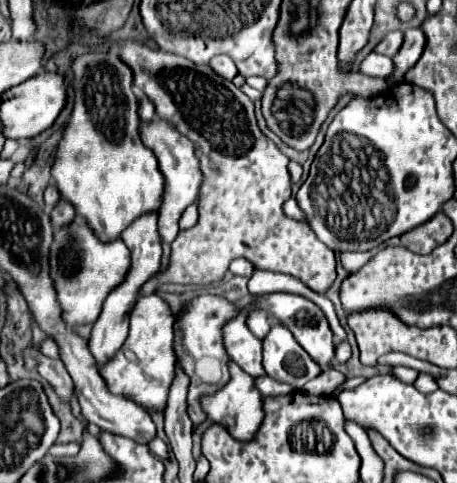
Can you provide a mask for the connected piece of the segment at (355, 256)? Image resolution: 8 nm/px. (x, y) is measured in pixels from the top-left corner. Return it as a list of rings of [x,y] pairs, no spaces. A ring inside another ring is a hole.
[[[375,248],[373,252],[341,252],[341,264],[343,264],[343,268],[345,268],[349,274],[353,274],[353,272],[357,272],[363,264],[367,264],[377,252],[379,252],[379,248]]]

